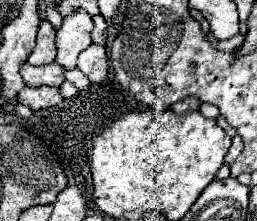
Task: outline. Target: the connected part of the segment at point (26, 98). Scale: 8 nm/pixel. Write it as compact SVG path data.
M24 86L18 94L18 100L26 106L30 106L32 110L40 110L40 108L48 108L48 106L56 106L60 104L64 98L60 94L60 88L54 86L40 86L40 88L30 88Z

